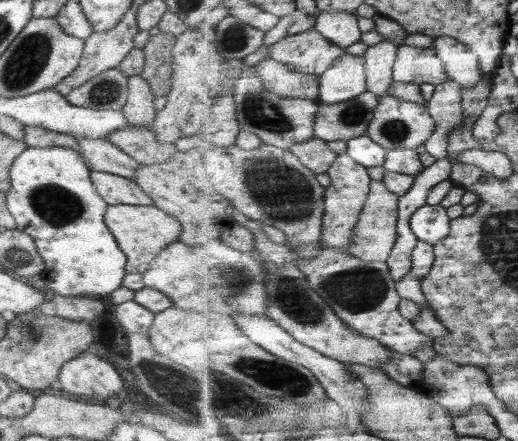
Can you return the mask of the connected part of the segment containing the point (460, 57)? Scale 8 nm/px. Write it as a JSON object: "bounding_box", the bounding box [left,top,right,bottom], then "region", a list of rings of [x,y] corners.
{"bounding_box":[435,36,484,90],"region":[[[440,36],[435,42],[438,56],[446,65],[446,72],[462,83],[464,90],[473,88],[484,77],[480,56],[472,47],[452,36]]]}

